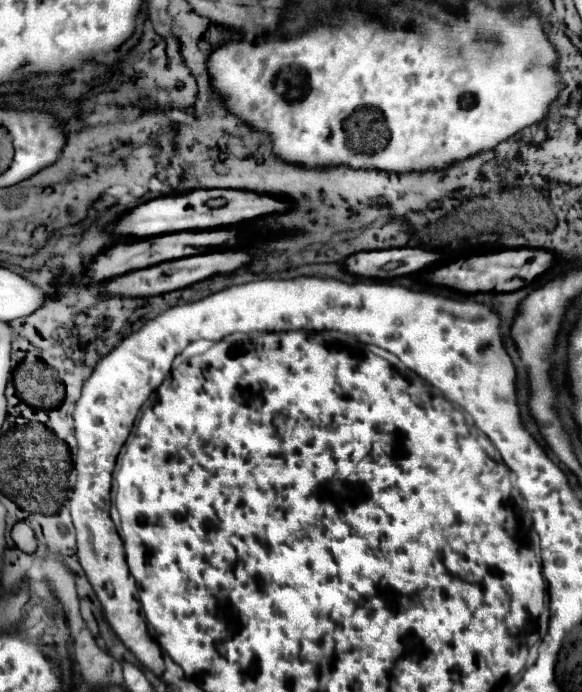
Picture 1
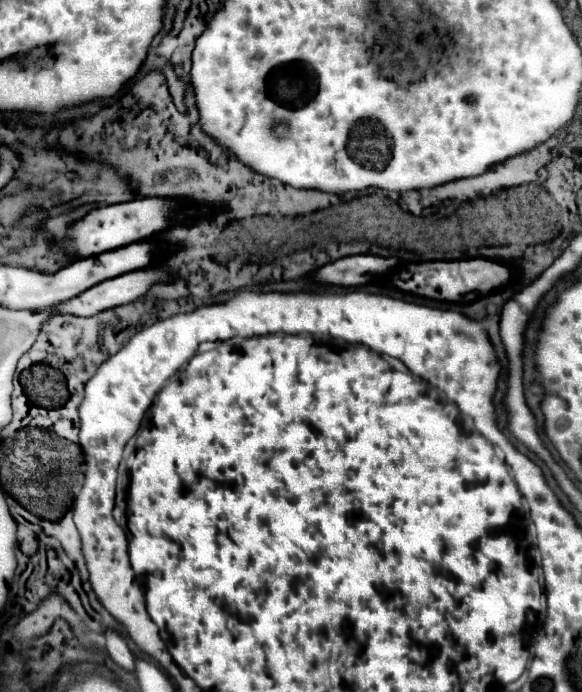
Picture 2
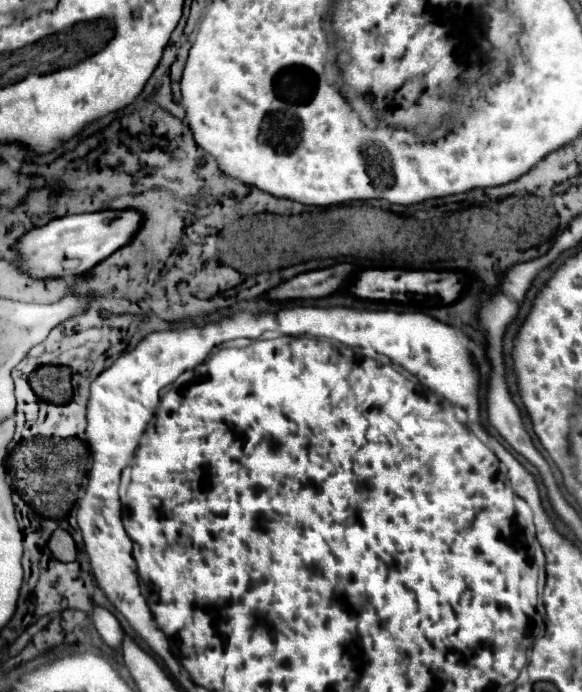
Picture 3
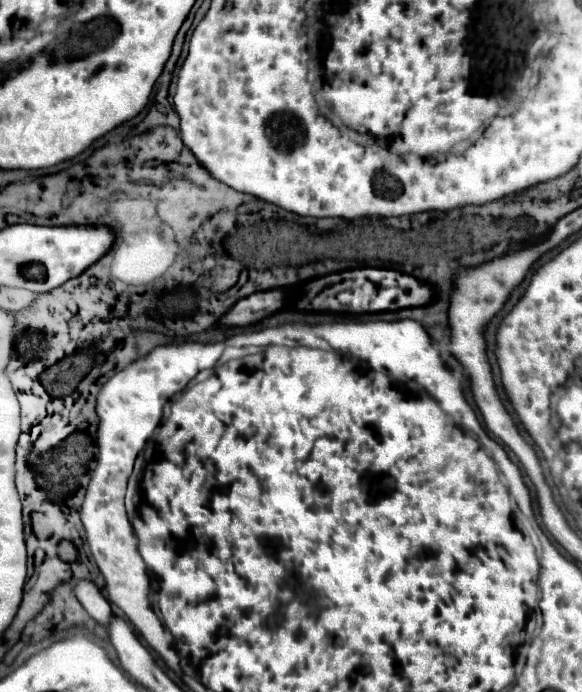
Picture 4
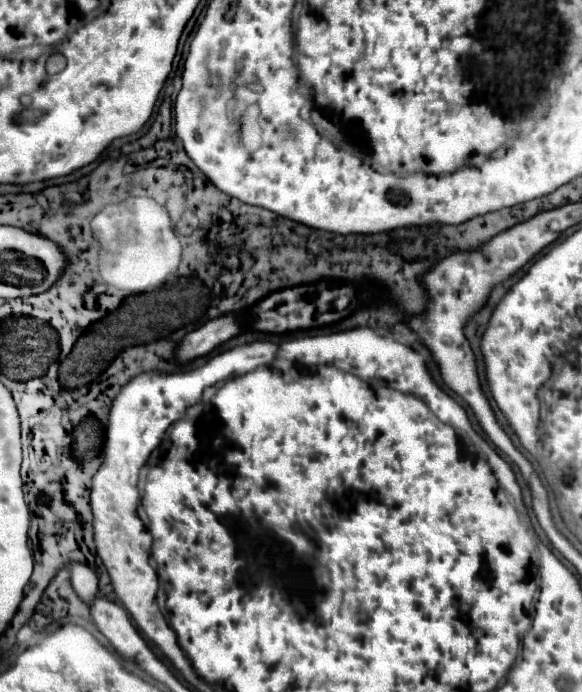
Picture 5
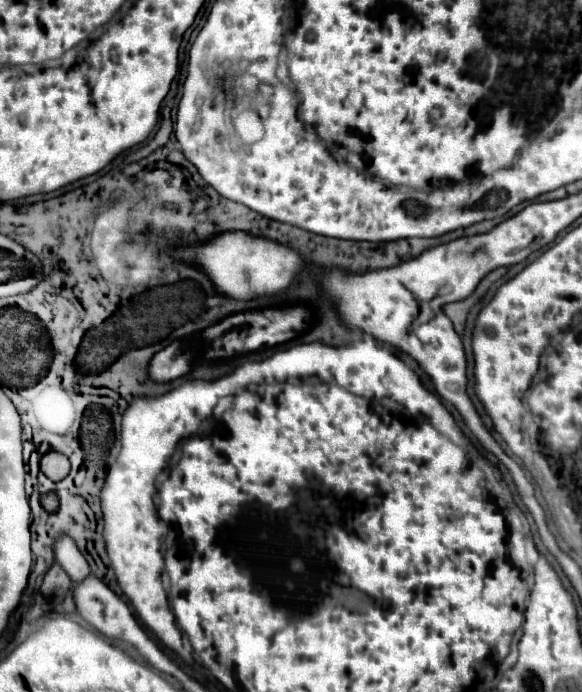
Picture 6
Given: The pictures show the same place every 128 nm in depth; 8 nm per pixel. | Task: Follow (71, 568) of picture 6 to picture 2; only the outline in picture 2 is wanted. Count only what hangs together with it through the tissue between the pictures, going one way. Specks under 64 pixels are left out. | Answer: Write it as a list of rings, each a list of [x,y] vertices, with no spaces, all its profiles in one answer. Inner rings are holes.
[[[106,632],[106,650],[108,650],[108,654],[112,656],[112,660],[114,660],[118,666],[122,666],[124,670],[128,670],[128,672],[132,672],[132,674],[136,672],[136,660],[134,660],[134,656],[130,654],[126,642],[124,642],[118,634]]]

